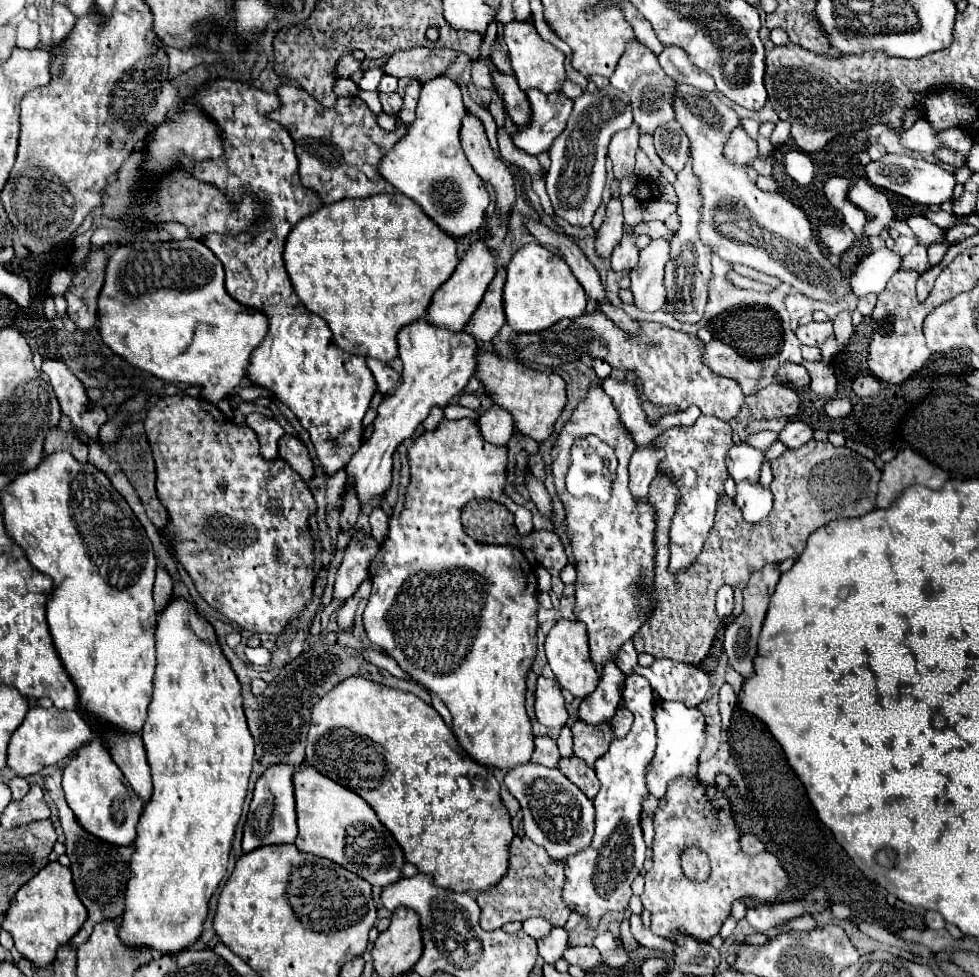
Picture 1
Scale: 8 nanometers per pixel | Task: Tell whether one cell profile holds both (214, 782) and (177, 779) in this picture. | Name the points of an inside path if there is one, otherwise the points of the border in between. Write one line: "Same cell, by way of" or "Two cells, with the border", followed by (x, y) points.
Same cell, by way of (196, 779)

